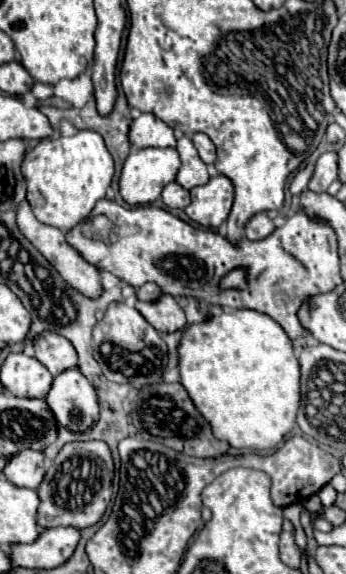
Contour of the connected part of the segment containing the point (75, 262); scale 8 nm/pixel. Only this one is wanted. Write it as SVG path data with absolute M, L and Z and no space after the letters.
M21 202L19 208L17 208L17 226L21 230L21 234L49 260L49 264L53 264L53 268L57 268L57 272L61 272L63 280L75 288L77 292L81 292L83 296L89 296L89 298L97 298L101 296L103 292L103 284L101 284L101 278L99 278L99 270L95 266L91 266L89 262L85 262L77 250L73 250L67 242L65 242L65 234L59 230L59 228L53 228L53 226L47 226L47 224L41 224L35 216L33 216L33 210L29 206L29 202Z

